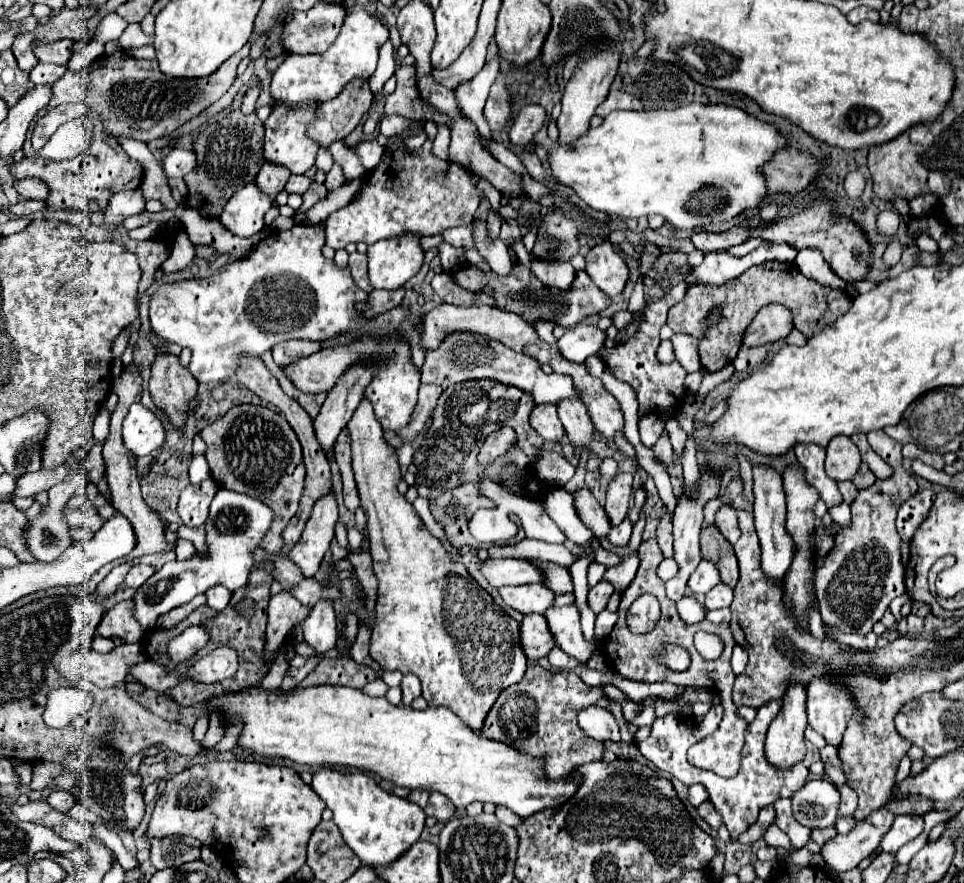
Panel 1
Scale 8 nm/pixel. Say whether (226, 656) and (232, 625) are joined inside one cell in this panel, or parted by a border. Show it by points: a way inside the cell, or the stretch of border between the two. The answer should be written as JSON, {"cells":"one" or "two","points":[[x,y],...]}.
{"cells":"two","points":[[213,649],[224,645],[229,645],[230,647],[237,649],[239,655],[240,668],[232,678],[224,680]]}

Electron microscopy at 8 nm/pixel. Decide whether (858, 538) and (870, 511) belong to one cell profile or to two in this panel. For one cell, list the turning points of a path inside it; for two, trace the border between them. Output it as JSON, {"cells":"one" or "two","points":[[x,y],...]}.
{"cells":"one","points":[[860,523]]}

